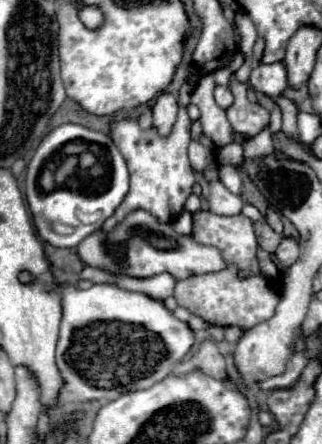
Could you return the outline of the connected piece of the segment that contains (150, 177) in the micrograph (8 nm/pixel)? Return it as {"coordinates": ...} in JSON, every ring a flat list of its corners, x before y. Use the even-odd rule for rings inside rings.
{"coordinates":[[180,107,178,119,168,137,160,137,156,129,142,131,134,119,122,119,118,123,112,123,112,139,128,163,130,191,122,205,116,209,116,213,104,223,104,231,112,231,114,225,120,223,134,209,146,209,166,223,174,221,182,213,184,201,188,199,188,195,192,195,194,187,194,169,190,167,186,155,190,143,190,125,192,121,184,107]]}

